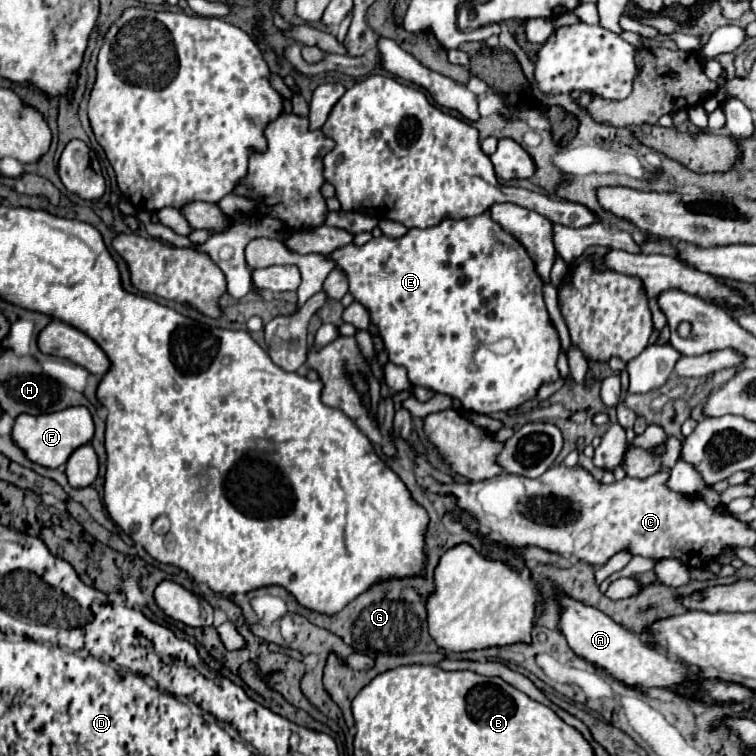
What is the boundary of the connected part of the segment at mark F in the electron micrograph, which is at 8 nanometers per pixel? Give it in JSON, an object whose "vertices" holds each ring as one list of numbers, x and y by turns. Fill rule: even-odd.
{"vertices":[[71,406,59,412,41,414,41,416,23,414,23,416,17,416,15,428,13,428,15,444,27,454,29,460,47,468,63,466,73,454,73,450,91,442,93,434,95,434,95,424,93,424,91,412,85,406]]}

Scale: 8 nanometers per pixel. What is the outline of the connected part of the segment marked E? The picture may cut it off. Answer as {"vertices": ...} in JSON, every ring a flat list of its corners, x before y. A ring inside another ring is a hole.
{"vertices":[[483,212,475,218,463,218,463,220,443,220,437,226,431,228,411,228,403,238,391,240,387,236,379,236,379,238,371,238,365,246,357,248,353,244,335,250,333,254,329,254,333,260,337,260,337,268,343,270,349,278,349,286,351,286,351,294,355,300,359,300,371,316,371,322,375,326,379,326,381,338,385,338,385,348,389,352,389,360,393,364,401,364,407,374,409,380,413,384,419,384,423,388,431,388,439,394,449,394,451,398,461,400,461,404,477,414,493,414,493,412,503,412,509,408,517,408,519,404,531,400,539,386,543,382,553,382,559,378,559,370,557,370,557,356,559,356,559,336,557,330,553,328,553,322,547,314,545,302,543,302,543,282,535,272,535,264,533,260,527,256,527,250,511,236,507,234,497,222,491,220,489,212]]}

